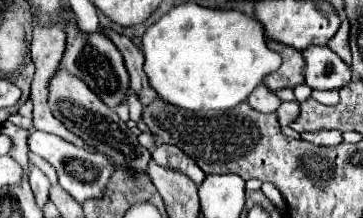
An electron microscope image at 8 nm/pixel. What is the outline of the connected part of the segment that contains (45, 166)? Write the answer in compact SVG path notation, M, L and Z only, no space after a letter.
M29 153L29 161L31 161L31 165L37 165L37 167L39 167L47 177L49 177L51 185L57 185L57 173L55 173L55 169L53 169L45 159L41 159L41 157Z

